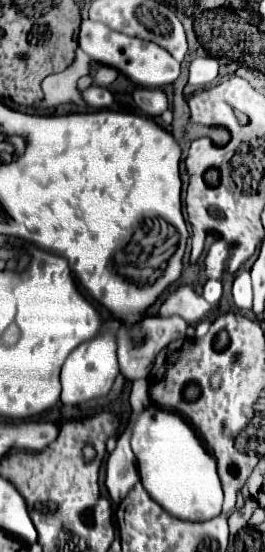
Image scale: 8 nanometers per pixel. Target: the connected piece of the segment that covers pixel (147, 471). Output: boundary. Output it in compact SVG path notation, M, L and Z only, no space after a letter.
M155 405L147 407L137 417L137 423L133 427L131 447L137 457L137 469L139 469L139 477L141 477L143 487L167 513L171 513L177 519L185 519L185 521L207 521L207 519L213 519L221 513L223 489L221 489L221 481L217 475L215 459L205 451L201 441L197 441L193 427L181 415L177 415L173 411L159 409Z

